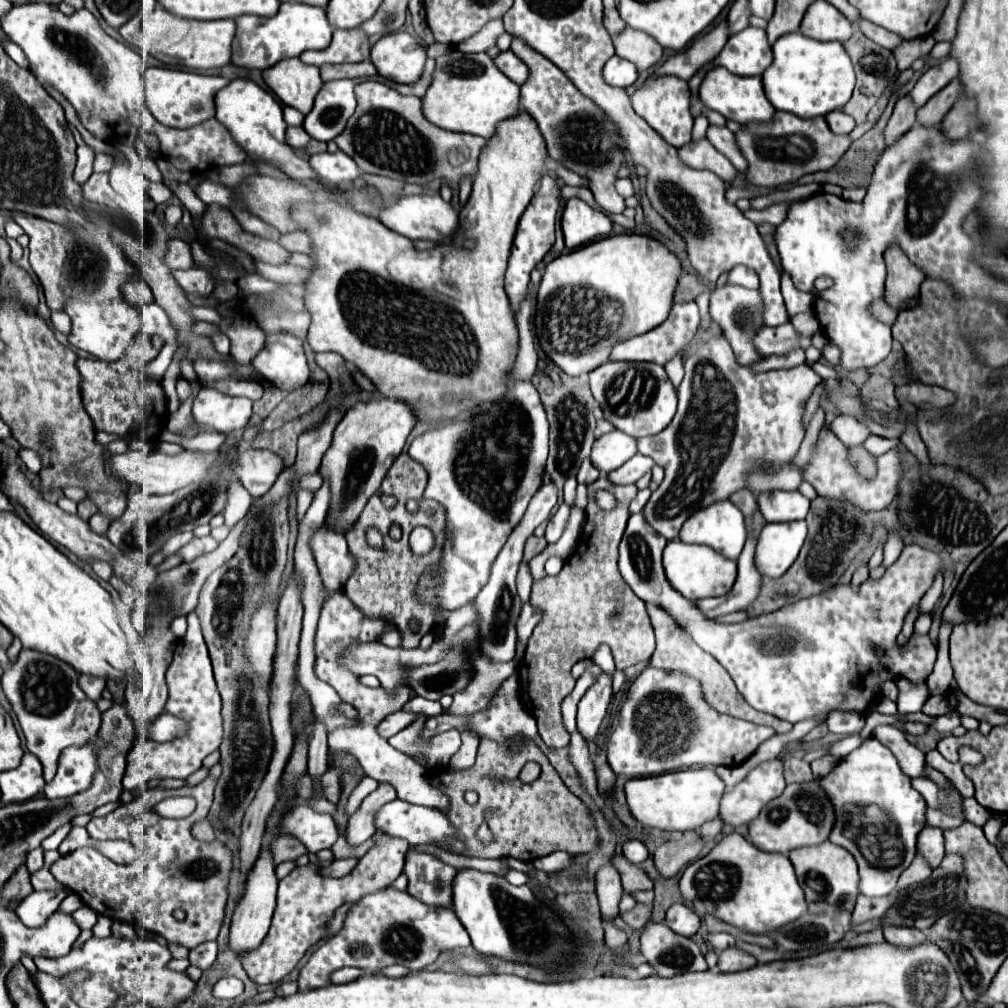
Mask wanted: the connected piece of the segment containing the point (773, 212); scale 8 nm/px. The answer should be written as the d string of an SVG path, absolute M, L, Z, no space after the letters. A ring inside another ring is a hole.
M784 201L784 203L776 203L776 205L770 205L762 211L744 211L744 215L756 223L756 225L762 225L762 223L768 223L768 225L780 225L784 219L786 219L786 209L790 207L790 201Z

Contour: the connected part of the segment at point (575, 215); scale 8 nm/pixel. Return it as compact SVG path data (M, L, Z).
M578 197L566 201L560 225L568 249L582 247L612 233L612 221L602 211L592 209Z

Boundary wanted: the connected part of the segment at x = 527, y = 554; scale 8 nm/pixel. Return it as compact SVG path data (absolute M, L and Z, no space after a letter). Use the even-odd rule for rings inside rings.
M530 535L528 541L526 541L526 547L524 547L524 559L530 561L530 559L532 559L534 555L538 555L544 547L546 547L546 539L544 539L544 537Z

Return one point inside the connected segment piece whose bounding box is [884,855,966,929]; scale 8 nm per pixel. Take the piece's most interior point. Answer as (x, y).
(919, 905)

